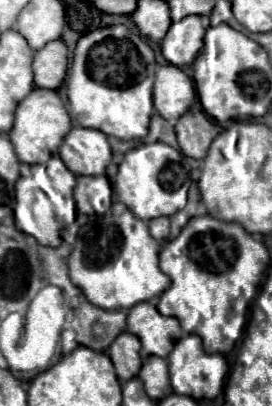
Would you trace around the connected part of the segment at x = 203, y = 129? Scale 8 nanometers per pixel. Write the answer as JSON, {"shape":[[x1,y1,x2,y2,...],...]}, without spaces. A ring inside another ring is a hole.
{"shape":[[186,112,178,124,176,124,176,136,178,144,184,156,202,160,208,152,210,142,218,136,220,126,210,122,210,118,204,112]]}

